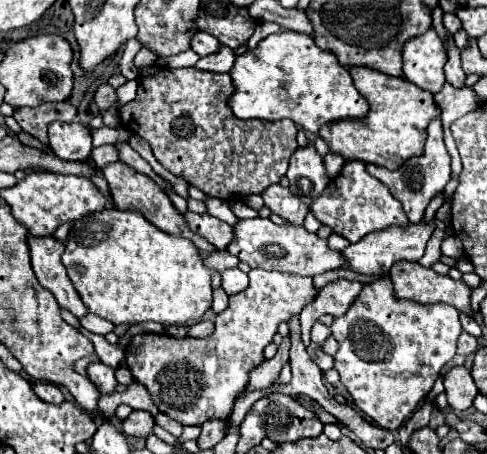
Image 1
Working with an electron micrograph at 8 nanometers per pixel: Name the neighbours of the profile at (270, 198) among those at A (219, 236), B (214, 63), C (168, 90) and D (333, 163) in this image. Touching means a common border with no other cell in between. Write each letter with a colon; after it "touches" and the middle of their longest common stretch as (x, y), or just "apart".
A: apart
B: apart
C: touches (267, 187)
D: apart

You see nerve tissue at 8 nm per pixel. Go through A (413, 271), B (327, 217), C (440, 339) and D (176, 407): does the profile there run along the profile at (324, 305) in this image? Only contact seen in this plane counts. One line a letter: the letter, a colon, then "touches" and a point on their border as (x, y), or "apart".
A: apart
B: apart
C: touches (353, 302)
D: touches (310, 301)

